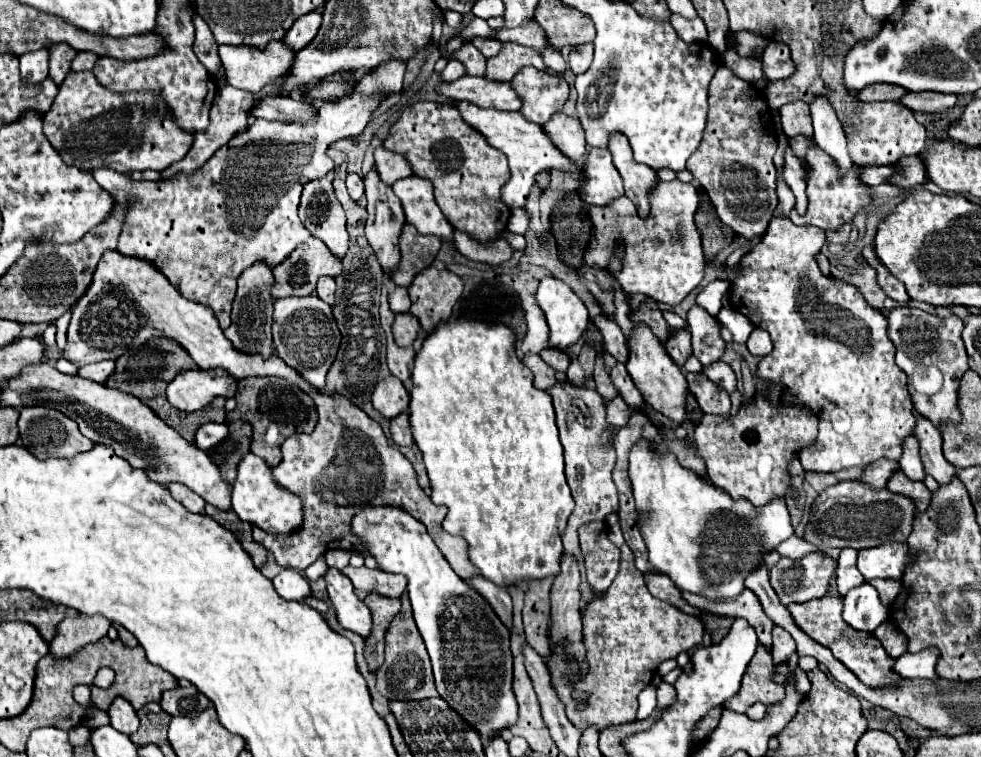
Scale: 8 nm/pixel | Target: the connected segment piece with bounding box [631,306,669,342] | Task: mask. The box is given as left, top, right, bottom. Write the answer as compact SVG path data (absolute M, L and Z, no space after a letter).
M639 306L637 310L633 310L631 318L633 318L635 322L645 322L661 342L665 342L665 340L669 338L669 330L667 330L669 324L665 322L661 310L657 310L657 308L647 308L647 306Z

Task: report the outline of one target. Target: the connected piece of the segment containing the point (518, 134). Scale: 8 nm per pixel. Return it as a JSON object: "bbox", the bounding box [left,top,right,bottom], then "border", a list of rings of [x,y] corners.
{"bbox":[459,102,583,208],"border":[[[461,102],[459,112],[463,114],[465,122],[471,124],[475,130],[483,132],[483,136],[487,138],[487,142],[495,148],[499,148],[507,158],[509,158],[509,168],[511,168],[511,180],[503,186],[503,202],[509,208],[519,208],[523,206],[523,202],[527,200],[527,194],[531,190],[531,176],[549,170],[549,168],[559,168],[563,174],[571,176],[573,180],[577,180],[579,184],[579,172],[583,172],[581,168],[577,168],[567,156],[563,156],[563,152],[559,152],[559,148],[555,148],[553,140],[549,140],[549,136],[543,132],[543,128],[539,124],[533,124],[529,120],[523,118],[521,112],[495,112],[495,110],[483,110],[475,104],[469,102]]]}

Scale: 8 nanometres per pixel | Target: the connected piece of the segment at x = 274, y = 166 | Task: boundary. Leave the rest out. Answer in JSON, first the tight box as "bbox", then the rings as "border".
{"bbox":[91,60,407,330],"border":[[[387,60],[387,64],[365,72],[353,86],[351,94],[335,102],[323,102],[313,122],[283,124],[257,118],[245,132],[223,144],[223,148],[219,148],[199,170],[191,174],[181,172],[169,180],[137,182],[107,168],[91,172],[97,184],[111,192],[115,204],[125,206],[125,222],[119,234],[117,250],[127,256],[139,256],[153,262],[173,284],[179,286],[183,296],[211,308],[221,328],[227,330],[231,324],[231,302],[235,298],[239,274],[255,260],[265,260],[269,266],[277,266],[309,238],[307,228],[297,216],[303,184],[307,184],[307,180],[323,178],[333,170],[333,160],[325,154],[331,142],[345,136],[359,136],[381,102],[403,90],[405,66],[407,64],[403,64],[403,60]]]}

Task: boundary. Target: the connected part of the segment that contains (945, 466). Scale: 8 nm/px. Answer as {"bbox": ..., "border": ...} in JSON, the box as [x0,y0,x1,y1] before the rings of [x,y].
{"bbox":[913,416,955,484],"border":[[[917,416],[915,432],[913,436],[919,440],[921,448],[921,462],[925,466],[925,472],[933,476],[939,484],[949,482],[955,476],[955,466],[951,466],[941,452],[941,434],[939,428],[935,428],[929,420],[923,420],[923,416]]]}

